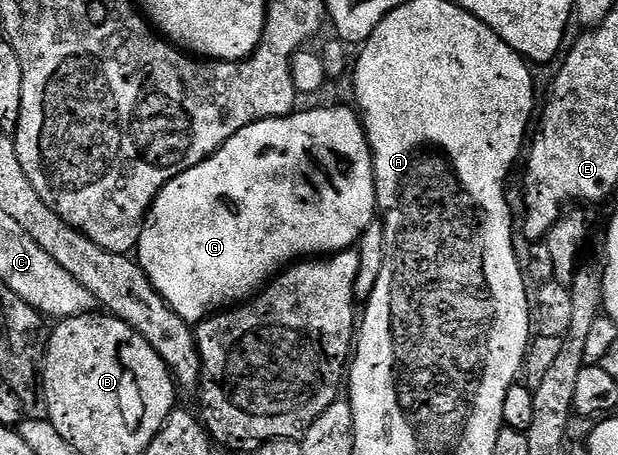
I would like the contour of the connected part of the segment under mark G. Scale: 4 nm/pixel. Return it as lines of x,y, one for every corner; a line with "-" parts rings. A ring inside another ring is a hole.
309,108
306,112
297,110
288,116
255,122
239,130
239,134
231,137
219,151
207,157
202,164
176,176
157,196
151,215
141,229
141,240
135,249
135,259
153,288
191,326
200,324
210,314
240,305
258,295
278,273
302,258
325,258
330,254
352,249
360,241
367,226
375,223
376,216
373,215
378,215
379,209
377,180
373,177
373,152
369,148
369,137
365,134
362,117
350,108

